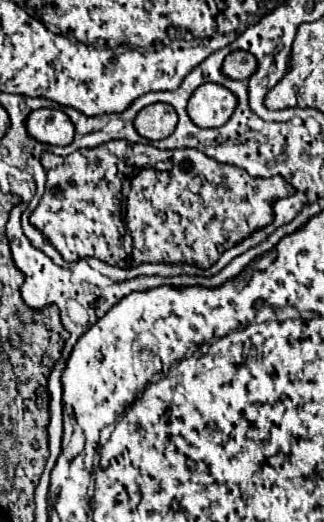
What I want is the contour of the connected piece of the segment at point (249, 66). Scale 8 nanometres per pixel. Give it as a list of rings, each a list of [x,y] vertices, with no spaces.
[[[233,51],[231,55],[227,55],[227,59],[223,63],[223,73],[231,79],[245,81],[255,71],[257,71],[257,59],[255,59],[255,55],[247,53],[247,51]]]

